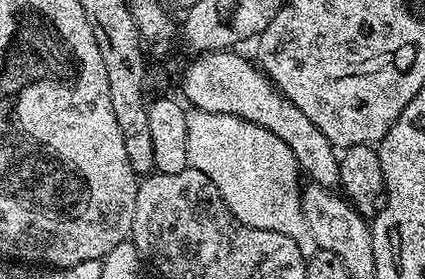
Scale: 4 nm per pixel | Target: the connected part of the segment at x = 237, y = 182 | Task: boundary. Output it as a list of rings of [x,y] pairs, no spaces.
[[[192,108],[186,120],[186,152],[189,167],[211,180],[230,212],[234,212],[242,224],[282,232],[282,236],[290,236],[306,256],[318,249],[300,207],[300,165],[294,160],[294,152],[290,152],[274,132],[238,116]]]

